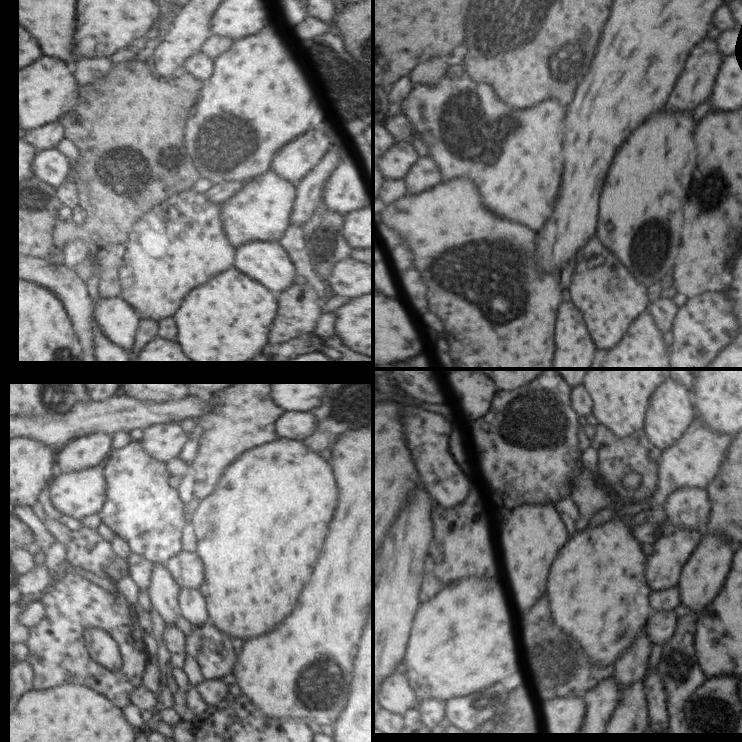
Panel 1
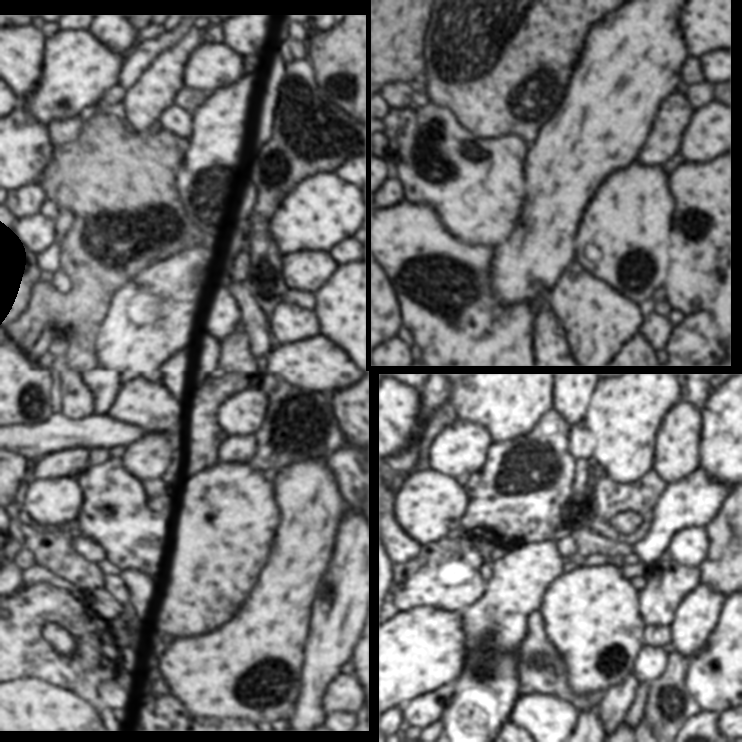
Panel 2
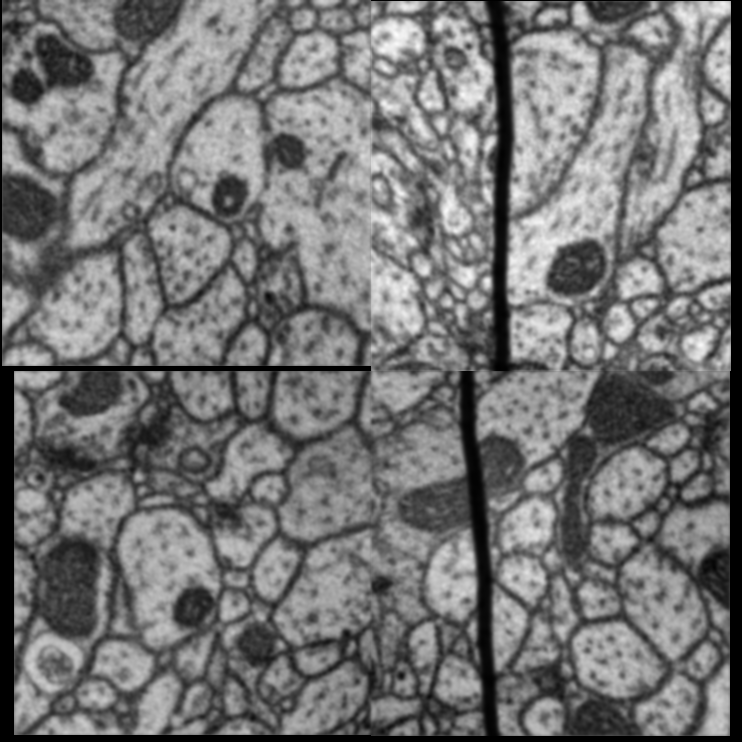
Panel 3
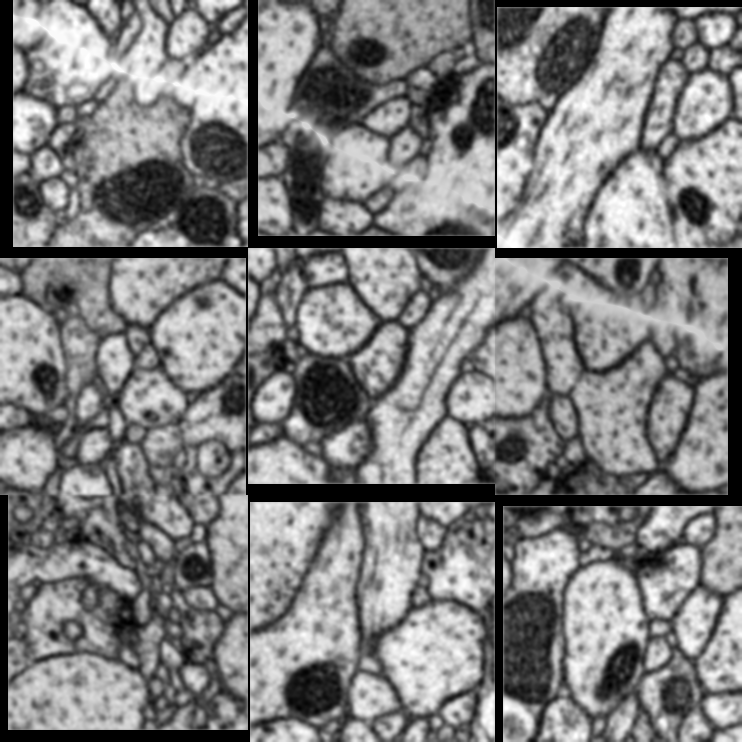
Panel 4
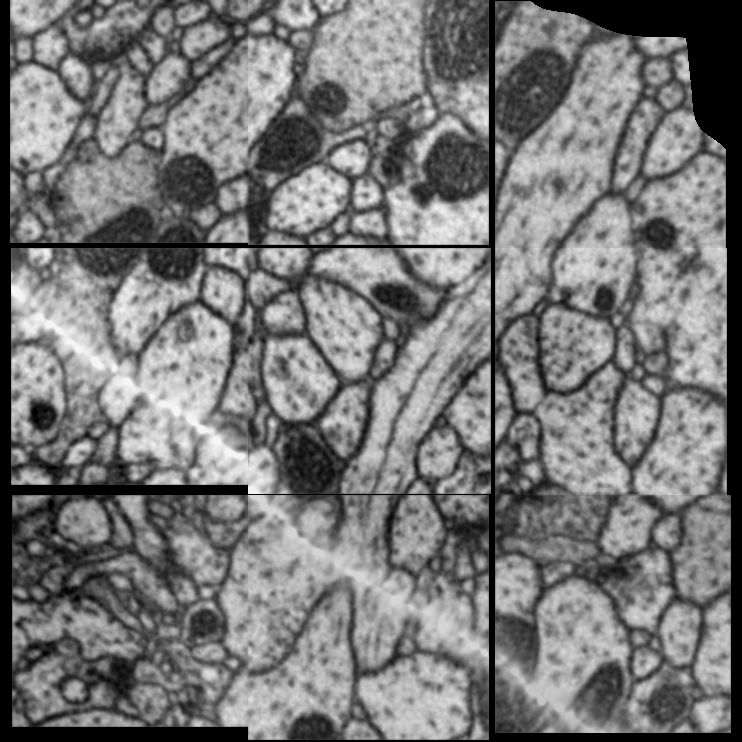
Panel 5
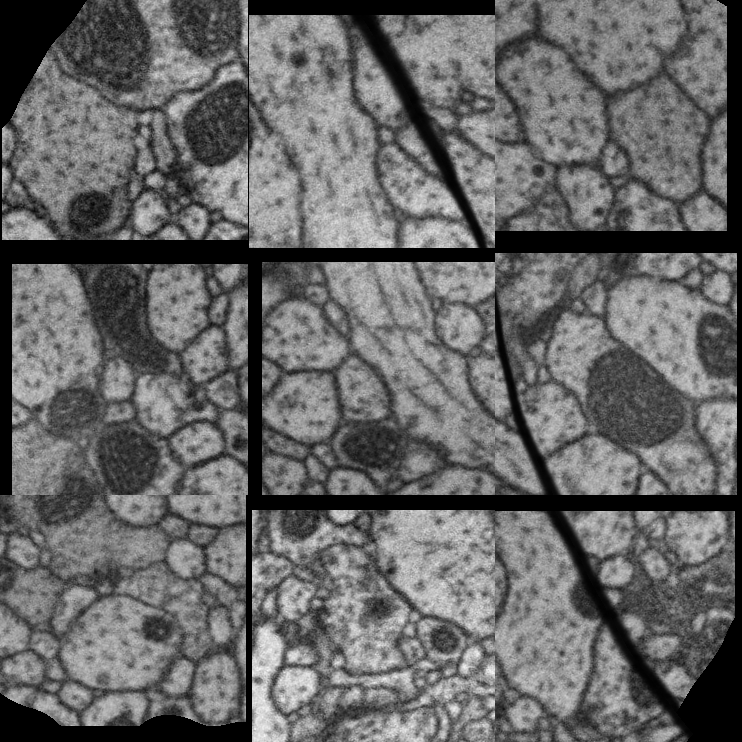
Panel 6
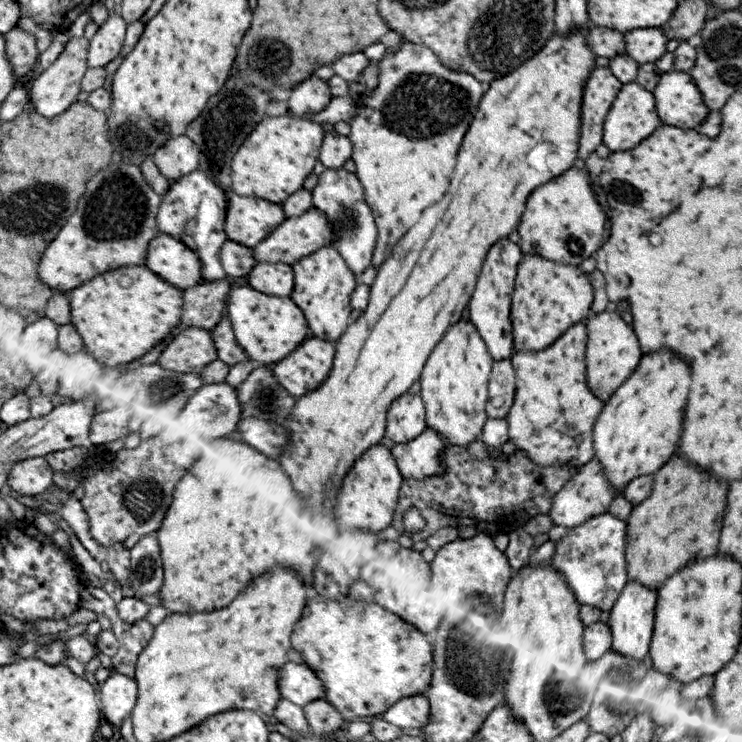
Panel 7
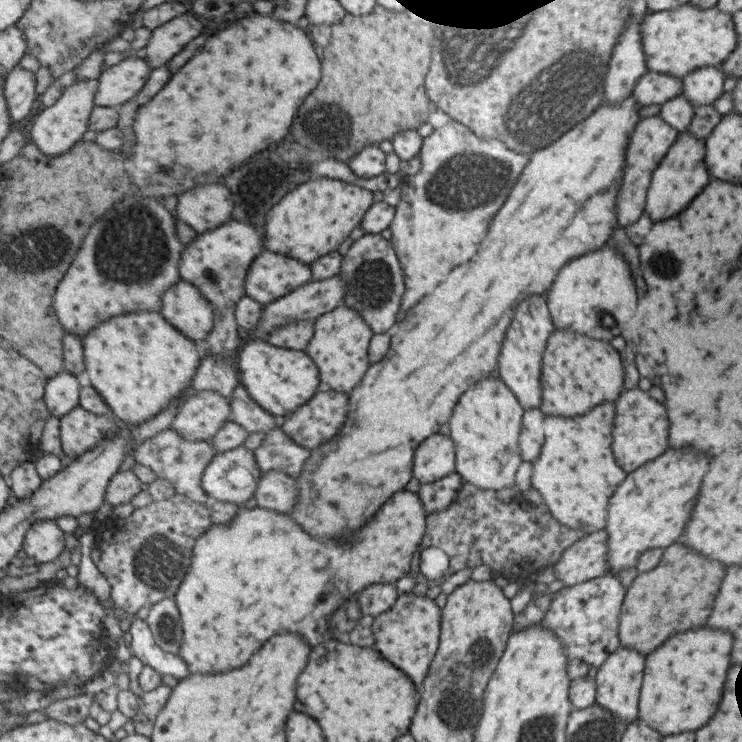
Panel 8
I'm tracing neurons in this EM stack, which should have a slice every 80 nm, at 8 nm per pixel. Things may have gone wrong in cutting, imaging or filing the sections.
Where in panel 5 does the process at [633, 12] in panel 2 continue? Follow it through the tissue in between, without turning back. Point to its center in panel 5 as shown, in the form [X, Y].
[552, 179]

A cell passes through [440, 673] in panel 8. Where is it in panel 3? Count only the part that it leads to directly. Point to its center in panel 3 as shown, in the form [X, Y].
[74, 570]

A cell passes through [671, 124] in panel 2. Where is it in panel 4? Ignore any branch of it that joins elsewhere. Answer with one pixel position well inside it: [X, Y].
[659, 118]

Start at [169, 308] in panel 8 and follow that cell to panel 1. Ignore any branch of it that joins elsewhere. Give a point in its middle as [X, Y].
[262, 261]

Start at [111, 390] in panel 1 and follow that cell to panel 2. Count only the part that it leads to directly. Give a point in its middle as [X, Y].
[77, 404]

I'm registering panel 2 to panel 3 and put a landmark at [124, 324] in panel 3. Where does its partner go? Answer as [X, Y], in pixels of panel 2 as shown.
[554, 401]

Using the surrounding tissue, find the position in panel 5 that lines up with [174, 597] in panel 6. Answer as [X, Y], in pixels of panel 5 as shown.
[78, 404]

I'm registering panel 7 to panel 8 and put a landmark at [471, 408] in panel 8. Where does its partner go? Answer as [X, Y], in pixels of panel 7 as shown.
[440, 366]

